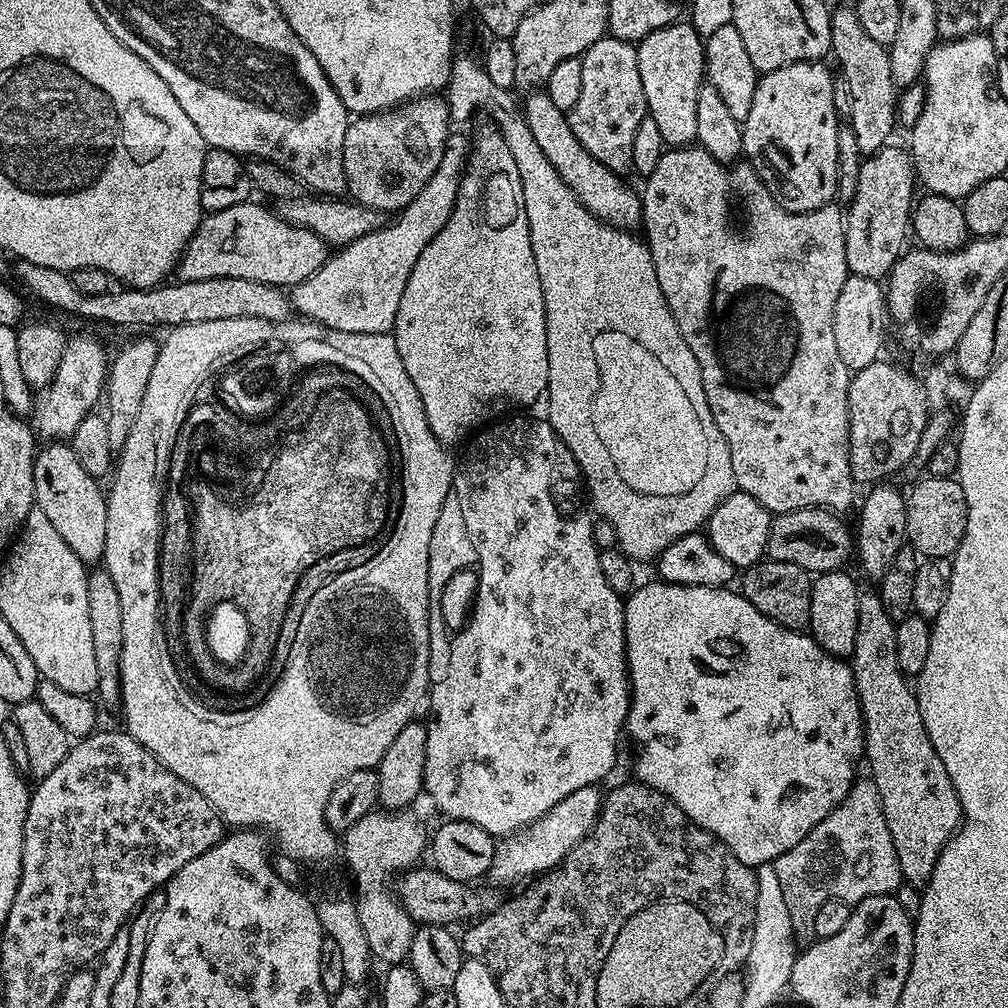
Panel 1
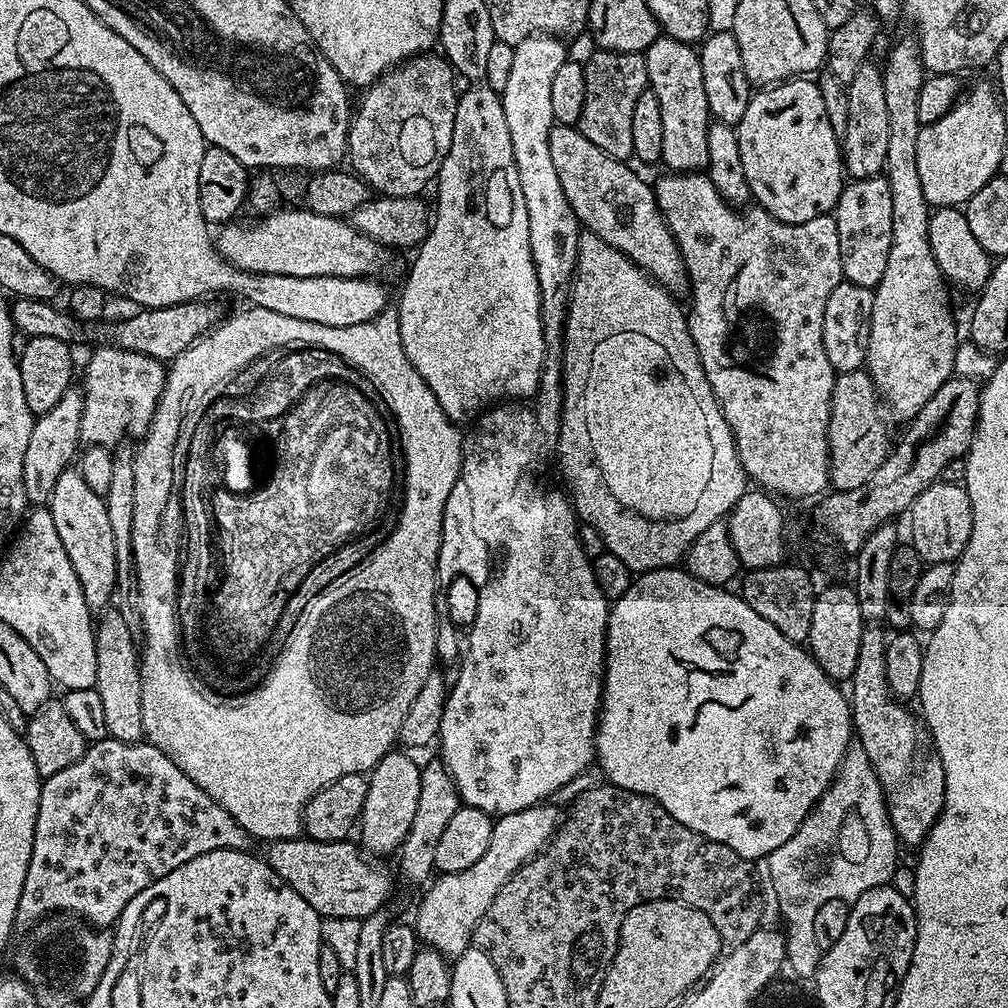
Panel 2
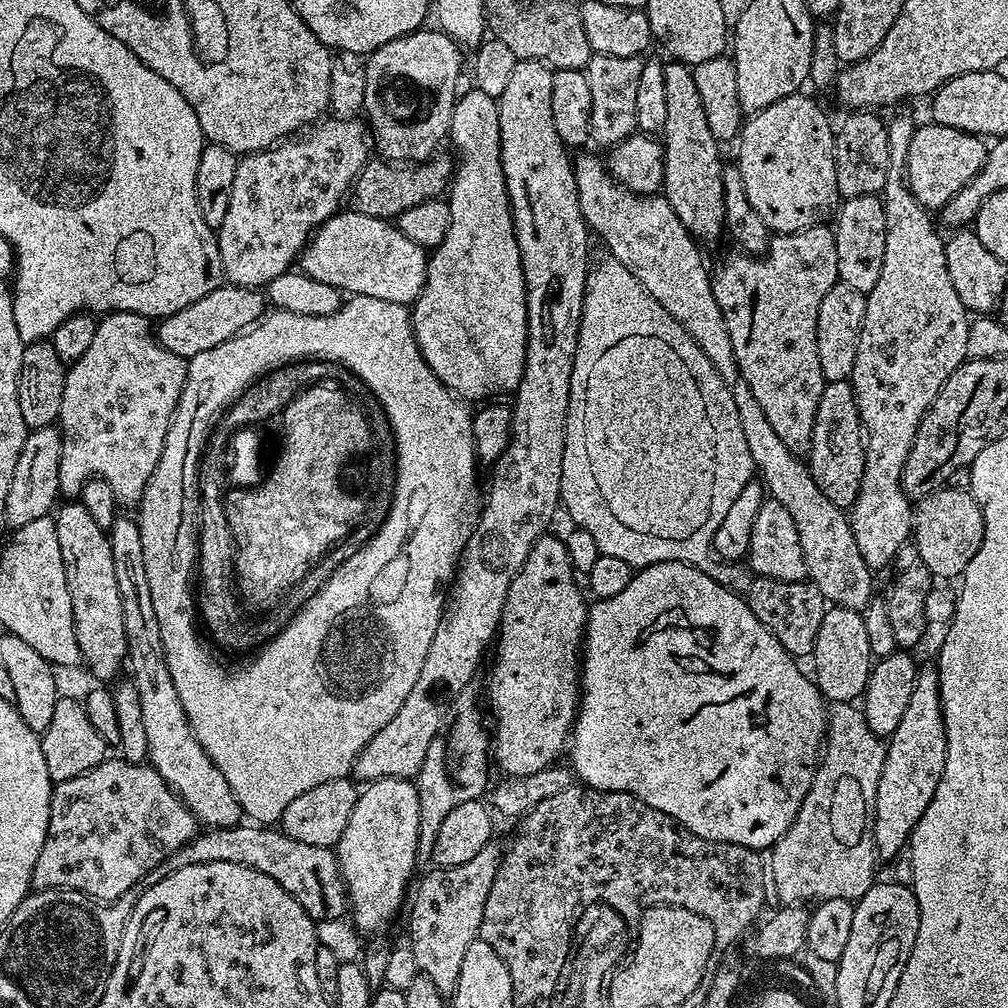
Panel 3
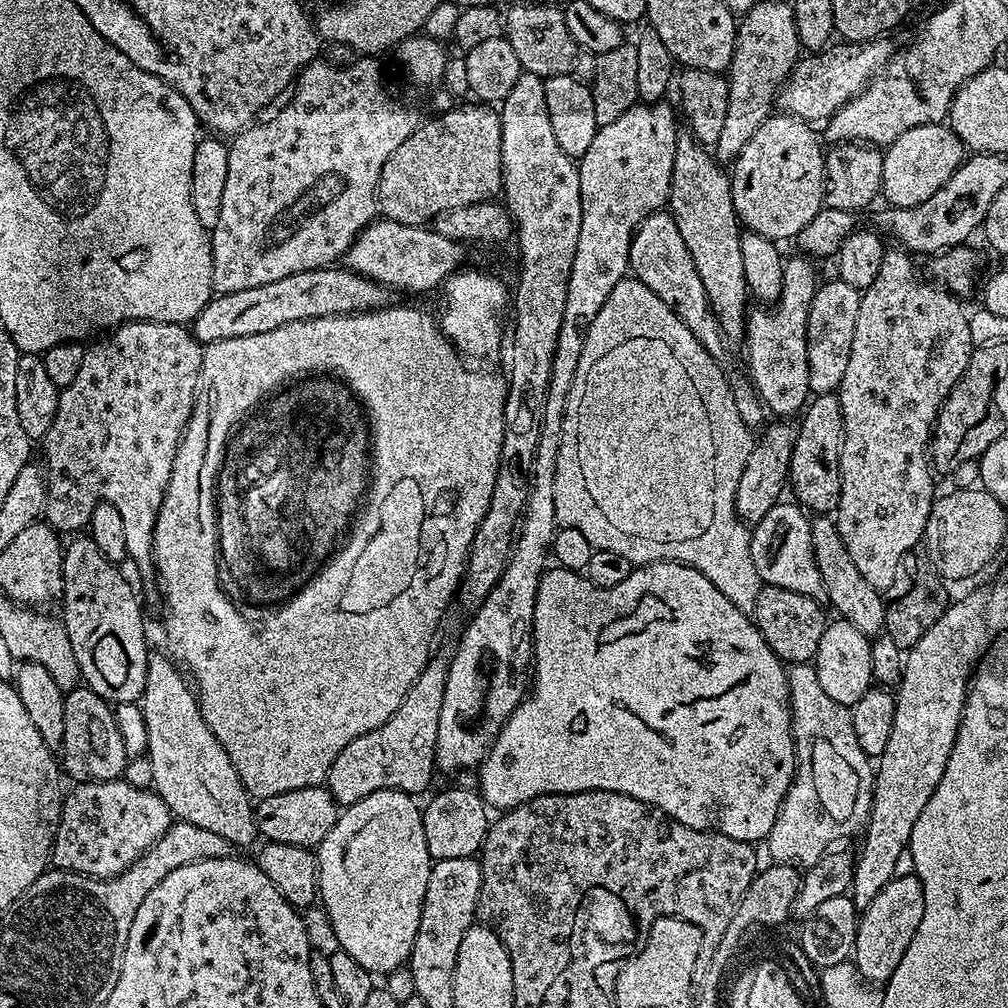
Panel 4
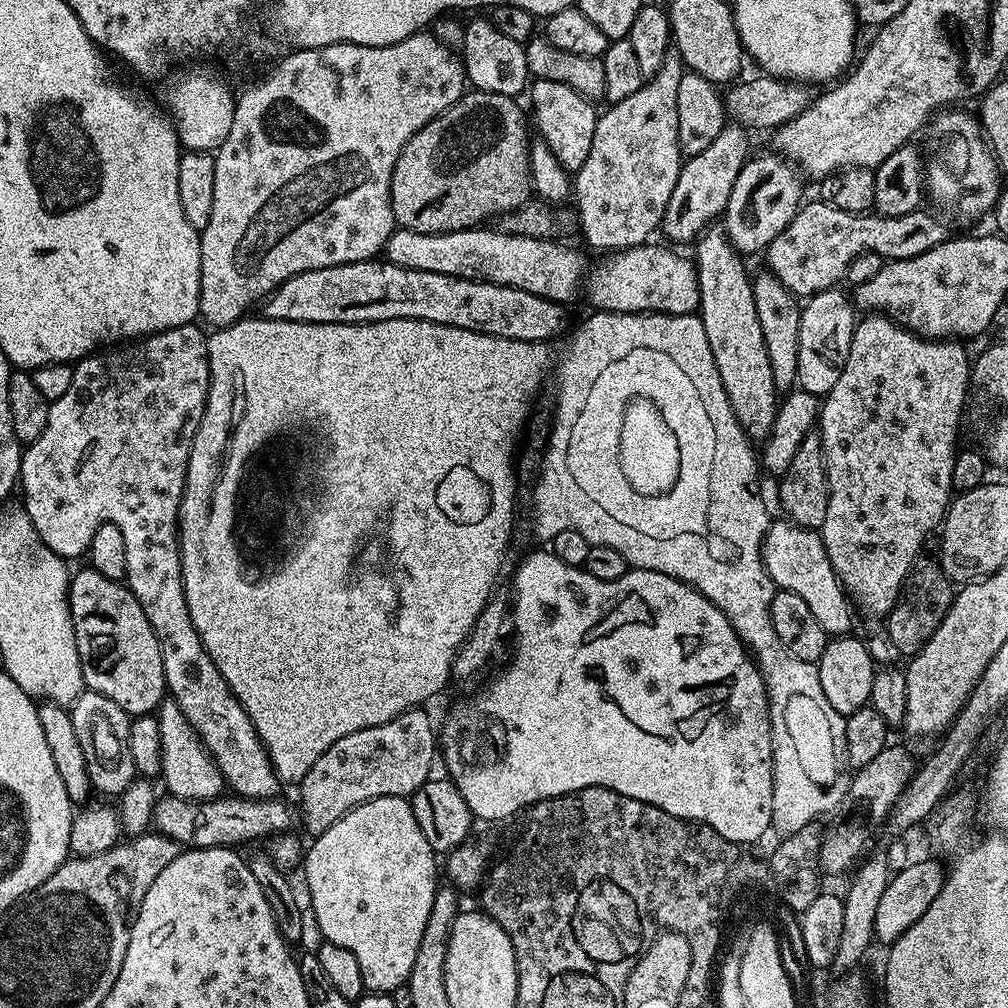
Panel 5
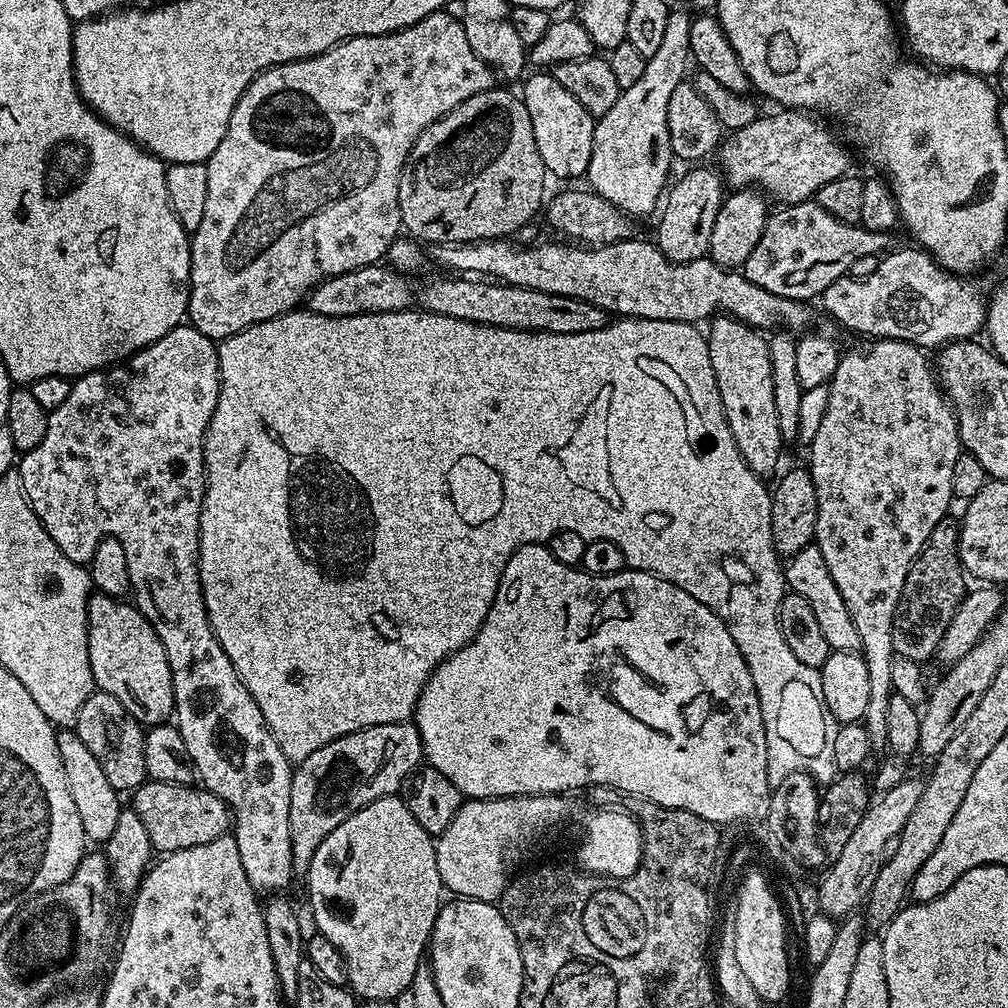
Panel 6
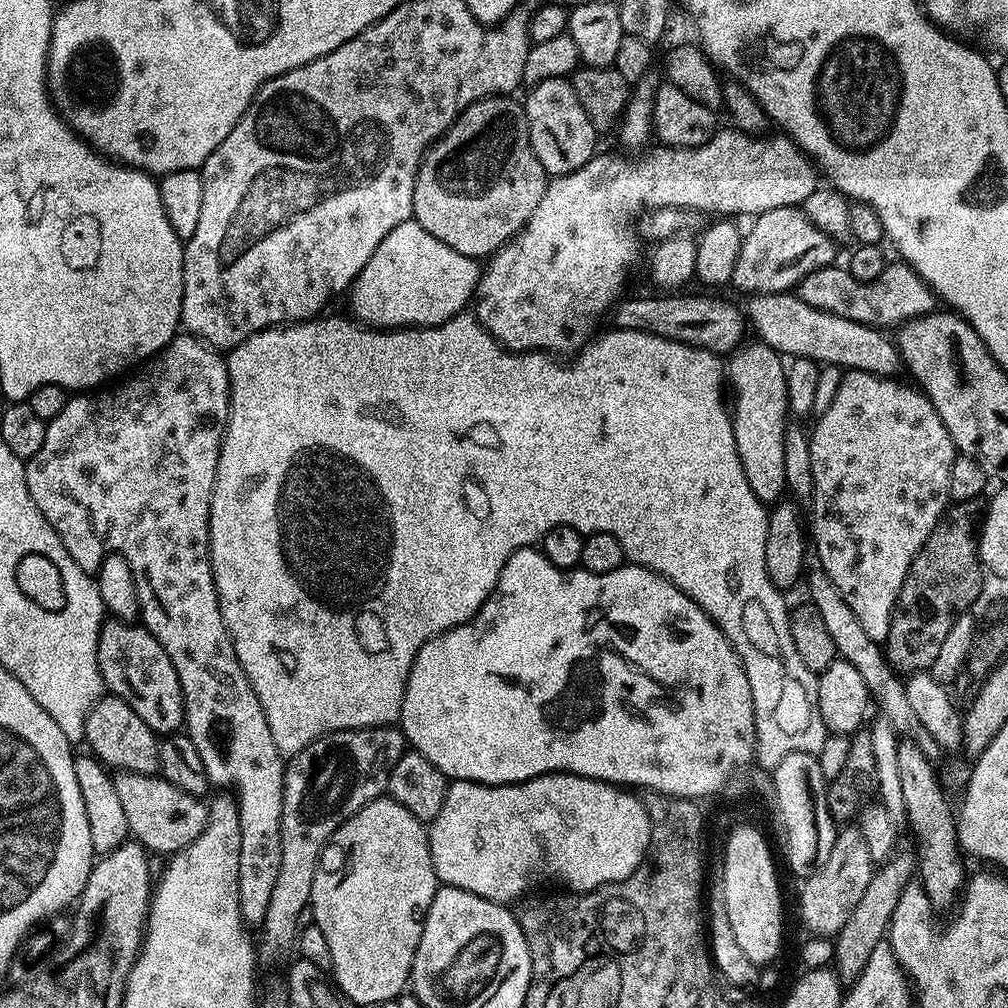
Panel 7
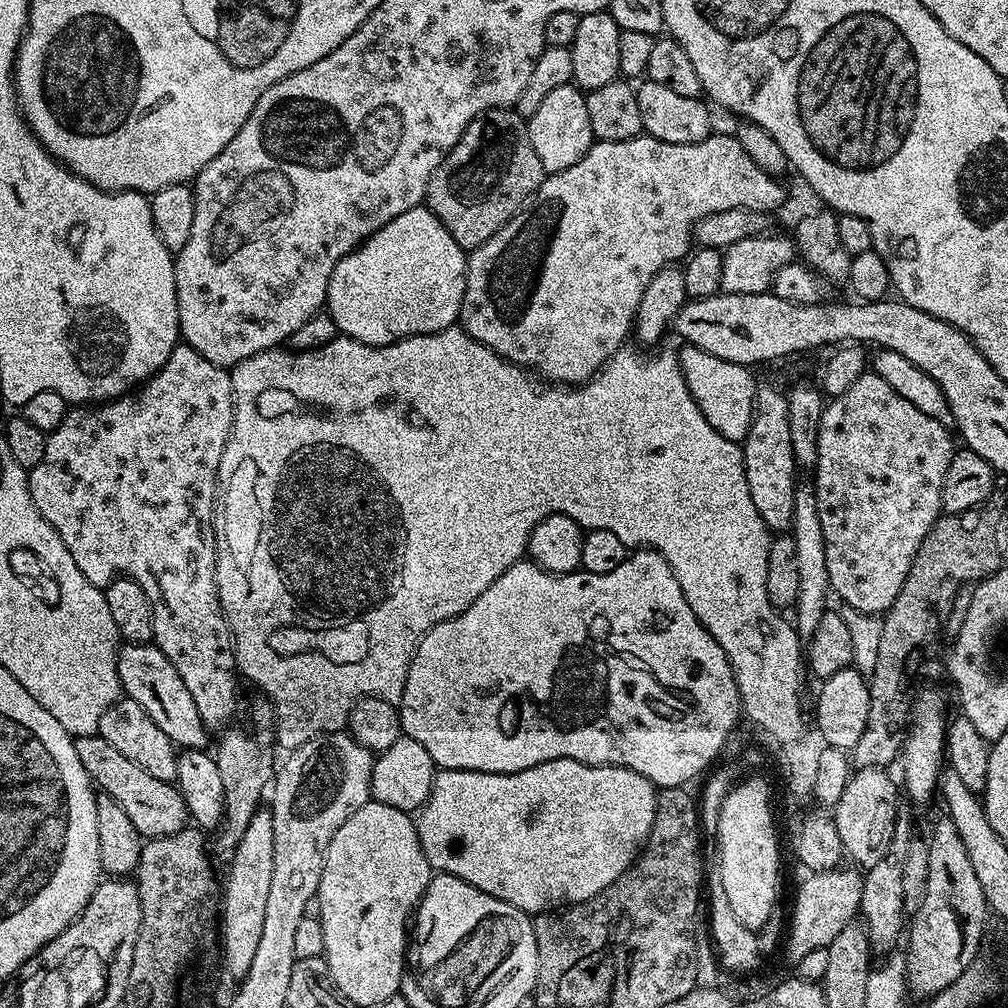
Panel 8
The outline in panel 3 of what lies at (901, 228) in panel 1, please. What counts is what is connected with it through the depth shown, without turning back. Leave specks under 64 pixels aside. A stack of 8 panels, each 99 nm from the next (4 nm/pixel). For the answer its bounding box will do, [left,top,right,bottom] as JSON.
[834,195,886,294]

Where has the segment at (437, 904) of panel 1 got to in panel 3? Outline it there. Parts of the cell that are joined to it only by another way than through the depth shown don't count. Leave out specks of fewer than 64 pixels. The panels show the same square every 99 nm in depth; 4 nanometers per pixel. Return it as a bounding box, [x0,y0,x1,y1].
[146,822,349,922]

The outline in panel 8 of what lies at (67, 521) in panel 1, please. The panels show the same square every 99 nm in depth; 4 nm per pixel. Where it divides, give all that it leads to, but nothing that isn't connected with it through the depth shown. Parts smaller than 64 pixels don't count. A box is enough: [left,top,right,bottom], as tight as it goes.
[116,643,210,749]

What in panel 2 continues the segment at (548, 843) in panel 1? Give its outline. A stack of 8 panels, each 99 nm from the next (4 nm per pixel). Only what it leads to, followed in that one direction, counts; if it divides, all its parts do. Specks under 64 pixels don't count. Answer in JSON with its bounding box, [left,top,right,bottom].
[414,802,562,958]

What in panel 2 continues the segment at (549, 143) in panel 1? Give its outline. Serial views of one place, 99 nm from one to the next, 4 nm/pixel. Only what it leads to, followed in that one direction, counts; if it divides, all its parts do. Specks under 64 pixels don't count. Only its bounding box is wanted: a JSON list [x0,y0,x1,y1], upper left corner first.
[550,123,689,294]

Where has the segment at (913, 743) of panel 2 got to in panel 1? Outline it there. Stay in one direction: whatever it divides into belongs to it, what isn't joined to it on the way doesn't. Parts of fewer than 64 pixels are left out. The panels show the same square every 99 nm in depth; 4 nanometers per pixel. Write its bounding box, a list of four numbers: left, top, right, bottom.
[850,591,964,886]

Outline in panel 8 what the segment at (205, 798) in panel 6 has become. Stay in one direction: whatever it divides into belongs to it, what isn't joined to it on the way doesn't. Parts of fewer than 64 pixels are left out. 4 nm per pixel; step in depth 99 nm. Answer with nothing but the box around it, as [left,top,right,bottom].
[75,734,189,837]

